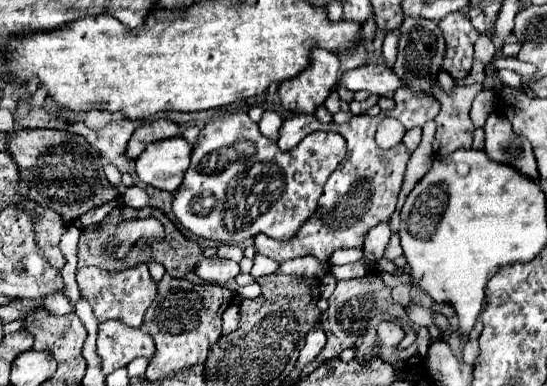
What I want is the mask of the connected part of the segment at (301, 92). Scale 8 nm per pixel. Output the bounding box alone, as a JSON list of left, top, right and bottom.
[280,49,340,115]

